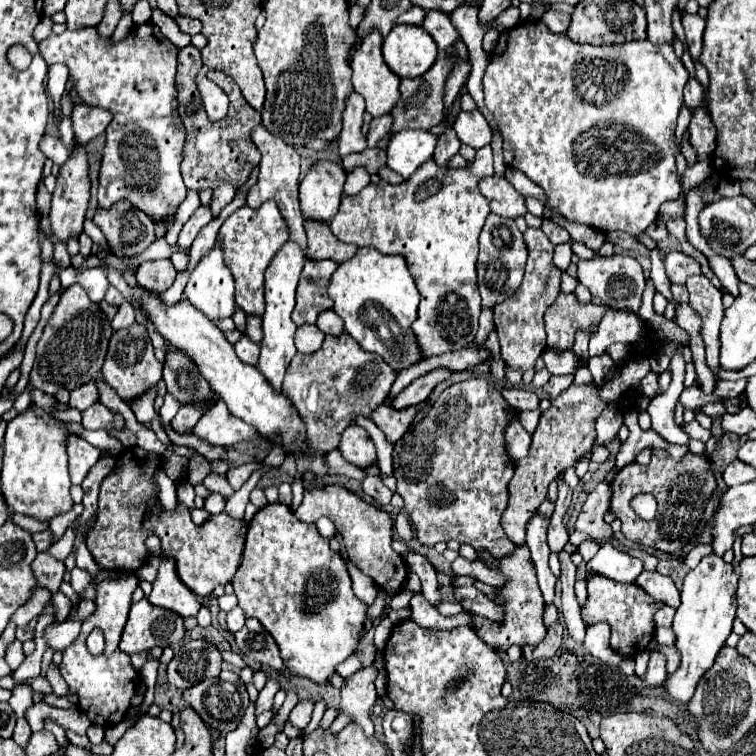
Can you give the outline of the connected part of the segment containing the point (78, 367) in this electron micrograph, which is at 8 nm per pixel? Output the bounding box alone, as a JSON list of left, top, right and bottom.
[30,284,110,394]

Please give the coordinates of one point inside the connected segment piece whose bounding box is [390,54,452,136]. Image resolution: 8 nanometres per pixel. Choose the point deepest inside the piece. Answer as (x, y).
(422, 106)

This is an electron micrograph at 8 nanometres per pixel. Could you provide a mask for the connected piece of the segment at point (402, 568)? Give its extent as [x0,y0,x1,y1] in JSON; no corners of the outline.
[294,484,408,594]

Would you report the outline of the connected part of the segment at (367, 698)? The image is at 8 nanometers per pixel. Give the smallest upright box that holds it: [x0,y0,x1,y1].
[338,650,382,736]

